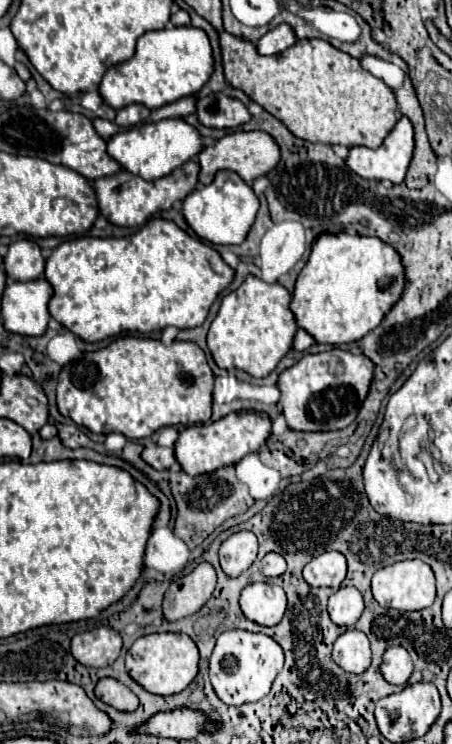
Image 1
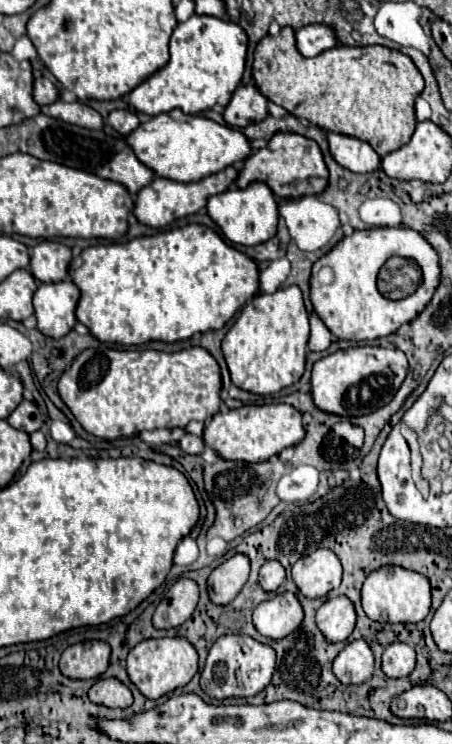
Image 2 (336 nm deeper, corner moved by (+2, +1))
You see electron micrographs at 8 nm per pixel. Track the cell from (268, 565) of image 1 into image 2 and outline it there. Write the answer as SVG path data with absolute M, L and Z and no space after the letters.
M265 562L259 572L259 584L265 592L275 592L285 580L285 568L279 562Z

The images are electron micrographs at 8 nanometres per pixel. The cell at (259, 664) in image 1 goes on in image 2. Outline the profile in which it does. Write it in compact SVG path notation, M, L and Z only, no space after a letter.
M229 634L229 636L221 636L211 646L205 668L201 672L201 688L207 696L215 700L249 698L259 694L271 682L273 670L275 670L275 654L271 646L261 644L249 636Z

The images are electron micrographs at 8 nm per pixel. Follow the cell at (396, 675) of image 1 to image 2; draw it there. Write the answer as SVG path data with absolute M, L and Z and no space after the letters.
M393 642L383 652L383 672L389 678L409 676L415 668L415 650L409 644Z

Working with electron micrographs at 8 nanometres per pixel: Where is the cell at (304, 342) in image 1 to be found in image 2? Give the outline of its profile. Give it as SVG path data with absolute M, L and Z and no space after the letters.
M313 312L309 316L311 320L311 338L309 338L309 350L313 352L323 352L329 348L329 344L333 342L333 334L329 332L329 328L323 324L323 320Z

